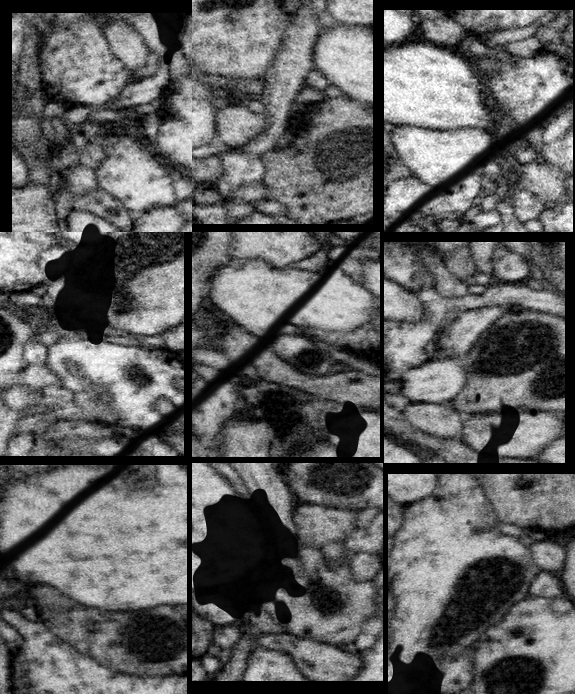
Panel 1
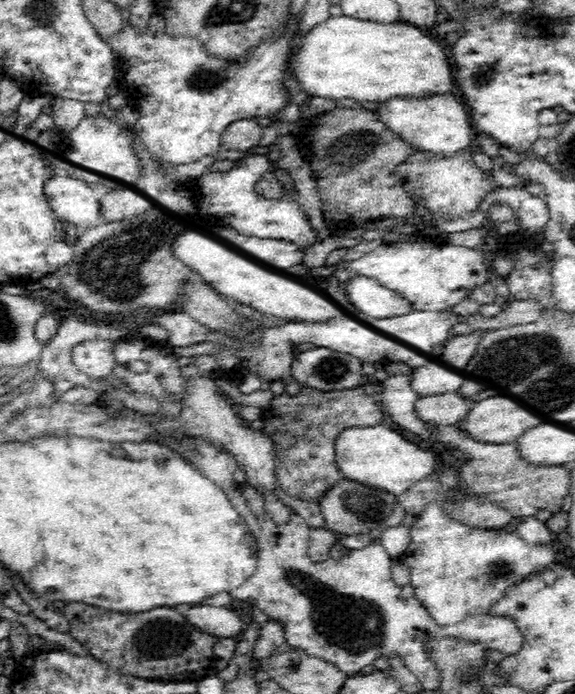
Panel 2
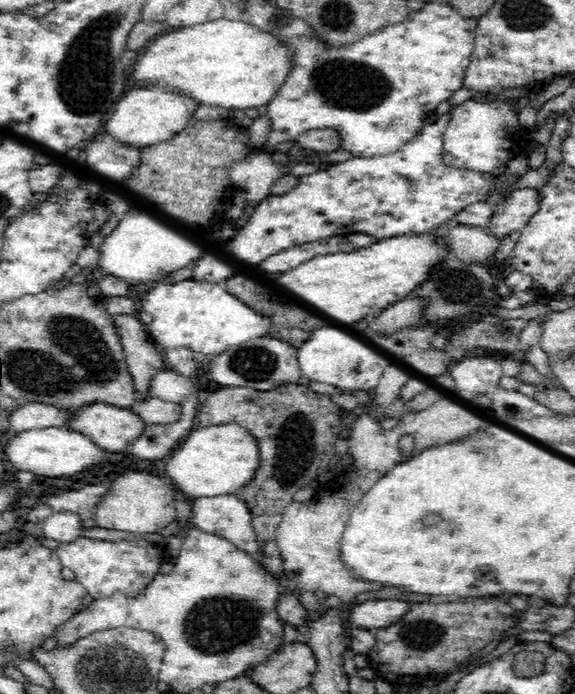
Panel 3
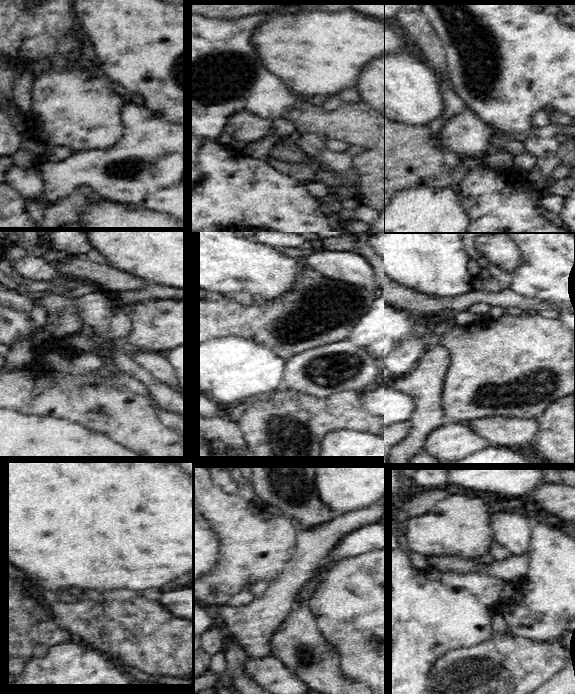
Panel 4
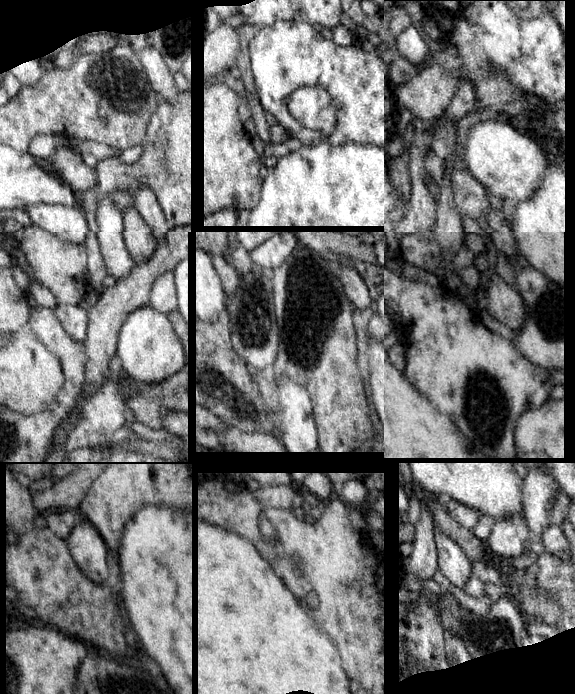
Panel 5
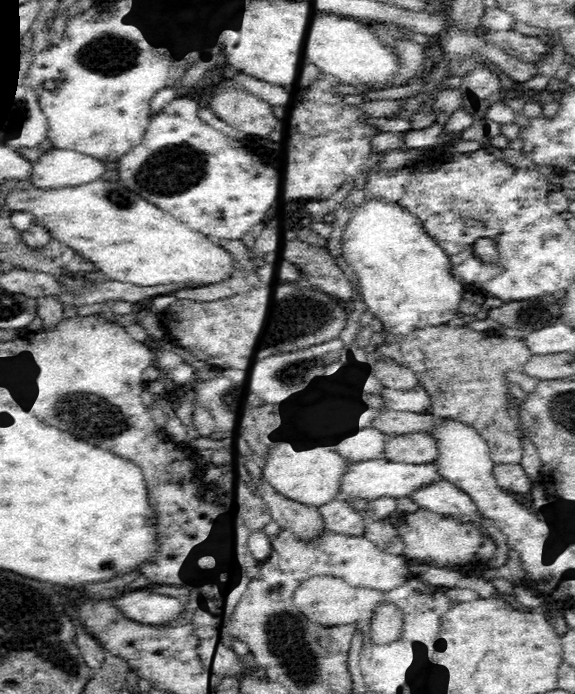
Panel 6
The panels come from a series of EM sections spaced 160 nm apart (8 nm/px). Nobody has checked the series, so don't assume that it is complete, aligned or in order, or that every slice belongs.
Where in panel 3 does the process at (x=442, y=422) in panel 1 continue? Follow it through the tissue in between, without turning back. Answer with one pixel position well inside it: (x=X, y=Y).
(x=154, y=412)

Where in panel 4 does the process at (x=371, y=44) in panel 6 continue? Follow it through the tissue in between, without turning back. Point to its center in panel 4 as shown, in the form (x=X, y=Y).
(x=404, y=89)

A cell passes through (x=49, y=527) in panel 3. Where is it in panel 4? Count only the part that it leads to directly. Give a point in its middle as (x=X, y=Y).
(x=510, y=530)

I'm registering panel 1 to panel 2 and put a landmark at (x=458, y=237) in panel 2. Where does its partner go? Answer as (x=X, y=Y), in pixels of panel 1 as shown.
(x=451, y=224)

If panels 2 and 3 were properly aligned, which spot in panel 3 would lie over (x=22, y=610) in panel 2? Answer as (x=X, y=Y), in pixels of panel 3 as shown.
(x=561, y=600)

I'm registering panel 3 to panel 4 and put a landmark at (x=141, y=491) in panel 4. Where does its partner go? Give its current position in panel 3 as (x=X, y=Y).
(x=448, y=489)

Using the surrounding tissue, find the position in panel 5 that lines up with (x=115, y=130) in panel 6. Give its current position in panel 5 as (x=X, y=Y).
(x=541, y=437)

